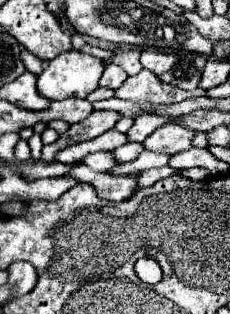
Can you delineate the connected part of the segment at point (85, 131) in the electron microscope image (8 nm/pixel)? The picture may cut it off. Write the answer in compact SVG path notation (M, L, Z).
M93 111L85 121L81 123L75 123L71 125L71 129L67 133L63 133L59 137L59 141L55 141L53 145L45 145L43 147L43 161L51 163L55 153L67 145L75 145L75 143L81 143L81 141L87 141L87 139L93 139L109 129L115 127L115 123L121 119L123 115L117 113L117 111Z

